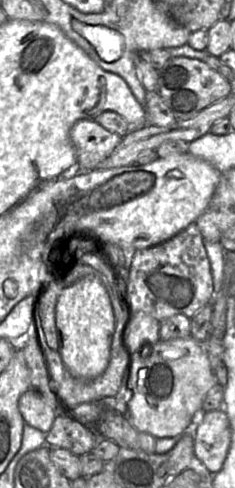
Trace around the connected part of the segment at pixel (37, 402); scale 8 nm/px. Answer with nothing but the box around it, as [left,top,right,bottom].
[18,389,65,434]

